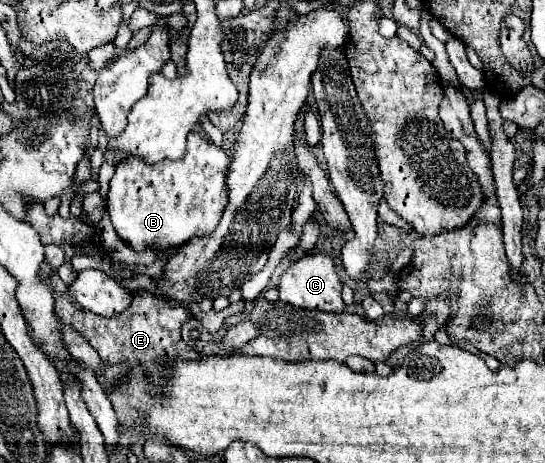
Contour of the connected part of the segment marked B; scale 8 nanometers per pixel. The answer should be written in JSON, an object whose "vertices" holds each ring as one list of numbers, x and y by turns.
{"vertices":[[193,130,187,136,185,156,175,162,163,160,149,166,139,158,131,158,127,164,117,166,107,194,107,212,117,236,135,252,143,252,147,248,179,248,191,238,211,234,227,204,225,176,229,160,229,154]]}

